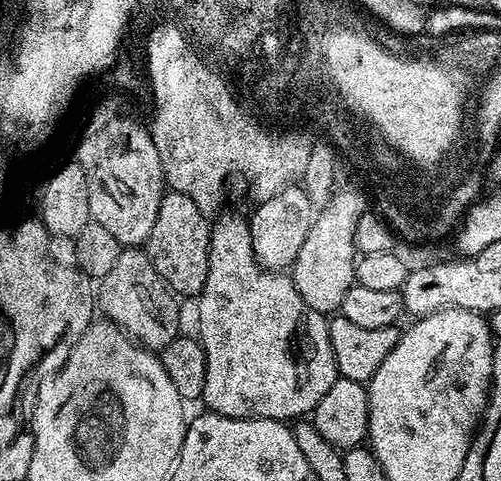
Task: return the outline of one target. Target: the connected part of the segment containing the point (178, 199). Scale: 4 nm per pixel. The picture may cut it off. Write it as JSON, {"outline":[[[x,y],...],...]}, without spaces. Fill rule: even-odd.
{"outline":[[[175,190],[163,193],[160,212],[156,212],[156,224],[150,233],[148,253],[154,266],[160,272],[175,295],[201,295],[210,281],[210,233],[211,219],[206,219],[203,207],[186,194]]]}

